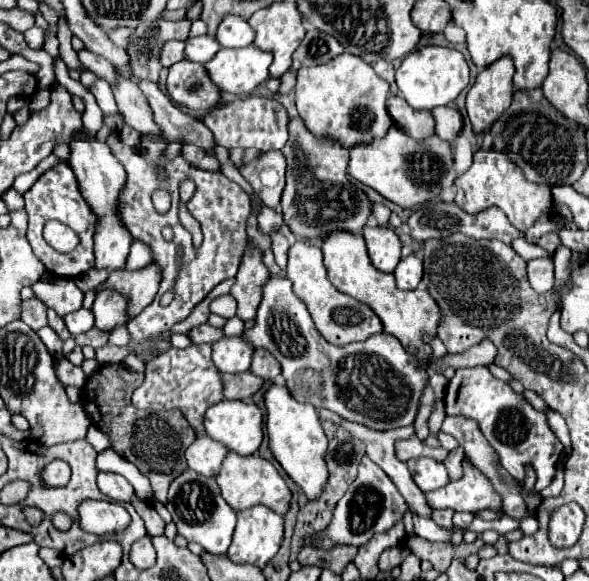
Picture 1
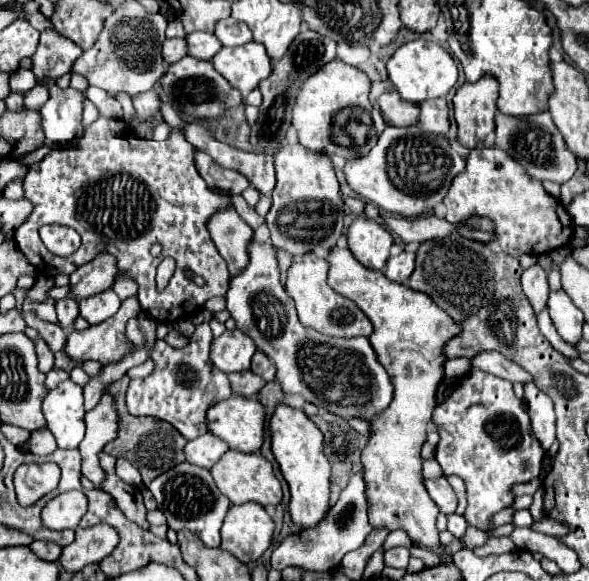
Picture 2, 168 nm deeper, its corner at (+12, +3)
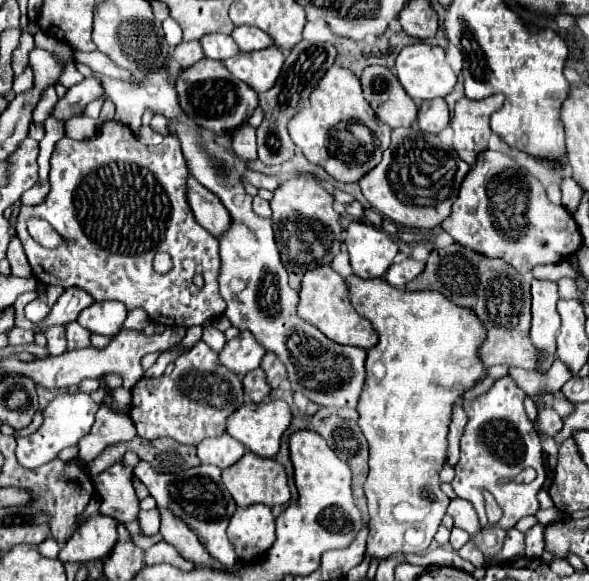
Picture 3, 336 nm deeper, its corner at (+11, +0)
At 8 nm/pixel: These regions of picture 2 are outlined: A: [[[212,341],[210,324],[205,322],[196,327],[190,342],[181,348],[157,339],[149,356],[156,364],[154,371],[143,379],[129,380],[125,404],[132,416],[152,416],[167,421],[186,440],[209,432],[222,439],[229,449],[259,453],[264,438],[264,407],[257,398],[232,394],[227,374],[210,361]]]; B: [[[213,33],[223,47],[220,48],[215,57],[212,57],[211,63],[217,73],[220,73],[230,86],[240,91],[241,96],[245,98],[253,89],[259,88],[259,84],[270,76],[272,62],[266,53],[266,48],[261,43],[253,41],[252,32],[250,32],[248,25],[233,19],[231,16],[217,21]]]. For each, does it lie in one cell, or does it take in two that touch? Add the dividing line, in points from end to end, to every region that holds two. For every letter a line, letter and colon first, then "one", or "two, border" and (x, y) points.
A: two, border (232, 396), (218, 400), (206, 410), (205, 423), (208, 431)
B: two, border (252, 41), (250, 40), (235, 46), (223, 46)

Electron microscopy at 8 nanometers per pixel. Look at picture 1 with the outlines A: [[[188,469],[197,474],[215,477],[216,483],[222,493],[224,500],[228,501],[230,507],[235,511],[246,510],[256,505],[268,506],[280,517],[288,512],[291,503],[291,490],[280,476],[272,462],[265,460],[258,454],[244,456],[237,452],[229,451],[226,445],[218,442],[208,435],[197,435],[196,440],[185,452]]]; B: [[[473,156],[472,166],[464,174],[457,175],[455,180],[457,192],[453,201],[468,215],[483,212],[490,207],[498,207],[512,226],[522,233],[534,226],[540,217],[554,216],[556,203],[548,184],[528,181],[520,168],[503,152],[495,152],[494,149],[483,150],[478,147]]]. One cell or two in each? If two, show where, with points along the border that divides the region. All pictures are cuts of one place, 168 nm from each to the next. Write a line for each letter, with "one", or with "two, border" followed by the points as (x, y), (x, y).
A: two, border (229, 451), (221, 463), (219, 472), (214, 476)
B: one

